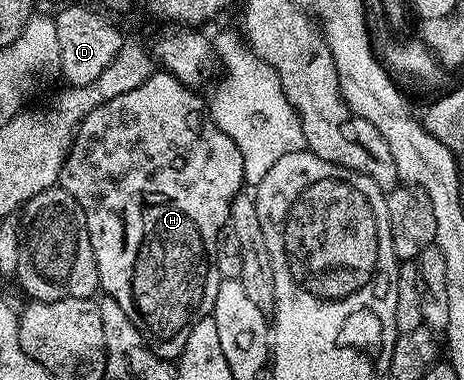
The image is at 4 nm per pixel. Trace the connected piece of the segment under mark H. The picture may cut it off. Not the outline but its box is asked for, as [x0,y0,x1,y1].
[58,71,244,362]

